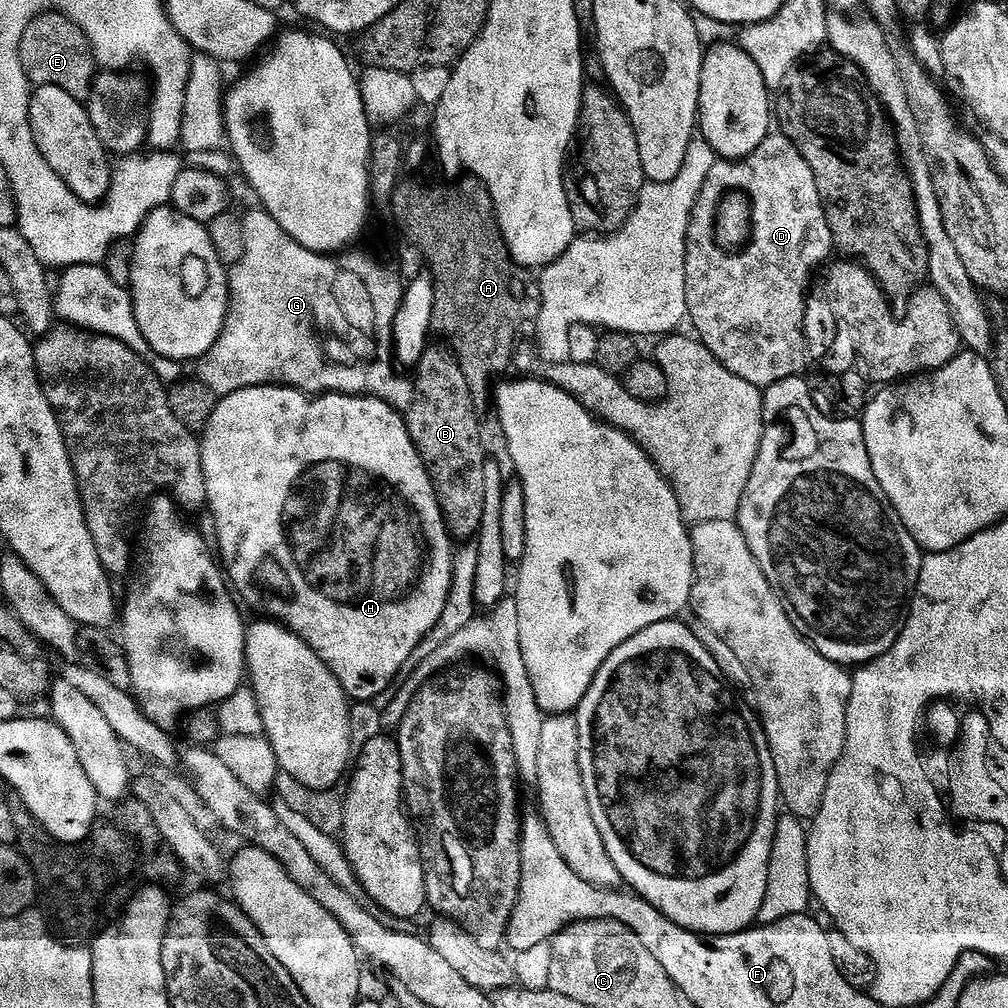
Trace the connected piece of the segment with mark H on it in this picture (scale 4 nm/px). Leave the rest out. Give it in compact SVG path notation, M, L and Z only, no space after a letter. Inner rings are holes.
M264 384L261 388L243 388L223 397L204 425L199 441L202 474L208 495L206 508L207 511L212 511L216 544L220 547L219 559L226 569L227 579L235 595L241 601L244 599L254 611L261 612L264 615L261 617L284 625L292 635L304 639L318 654L318 658L322 658L334 678L338 678L349 701L368 702L364 700L372 700L375 696L382 695L388 687L389 691L400 675L400 667L406 662L406 658L410 657L410 652L439 622L450 588L451 562L454 555L454 544L440 512L436 491L410 438L405 417L392 405L374 400L370 396L316 394L309 398L296 388ZM296 464L304 464L304 468L308 468L308 464L324 468L320 484L316 484L312 476L300 476L300 472L292 472ZM332 468L340 468L340 476L332 476Z

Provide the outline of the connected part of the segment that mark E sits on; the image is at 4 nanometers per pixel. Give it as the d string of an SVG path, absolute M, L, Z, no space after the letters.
M59 14L38 16L28 23L18 45L18 68L28 75L29 85L58 86L77 98L88 94L94 79L94 57L84 33Z

